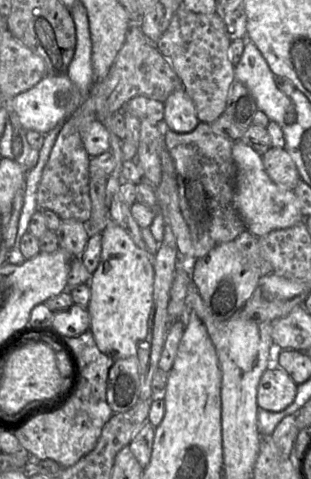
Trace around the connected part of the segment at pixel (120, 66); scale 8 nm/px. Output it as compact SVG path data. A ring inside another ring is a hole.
M140 23L131 24L124 45L107 76L94 83L82 105L65 121L57 135L37 189L38 208L52 210L62 220L75 219L86 223L90 219L92 209L89 187L91 157L82 142L87 127L94 121L103 122L118 113L134 97L145 96L165 103L173 92L180 89L184 89L182 81L168 60L160 54L156 45L143 35Z

